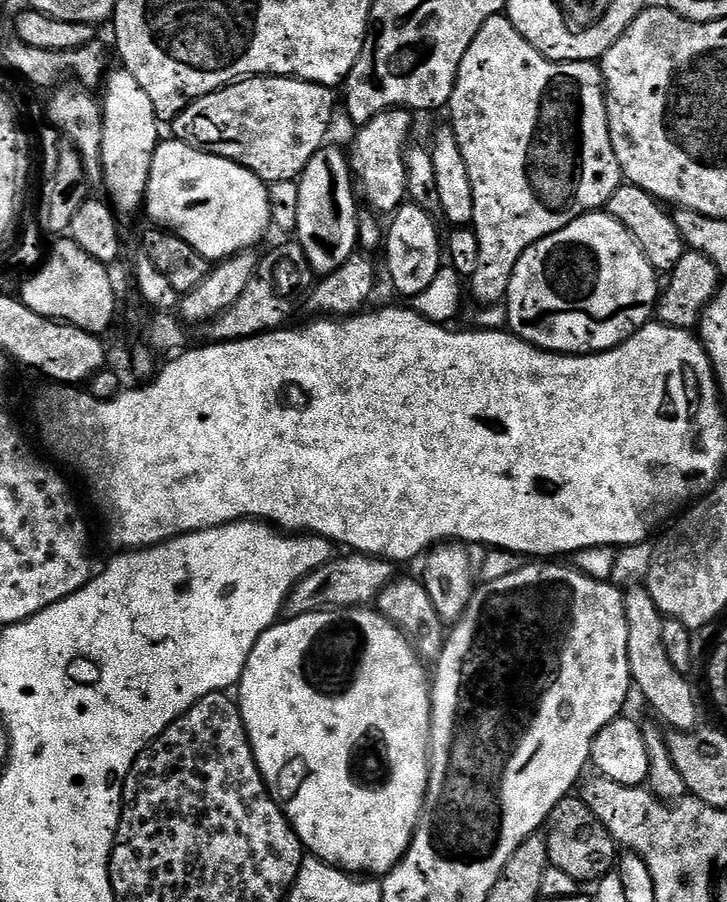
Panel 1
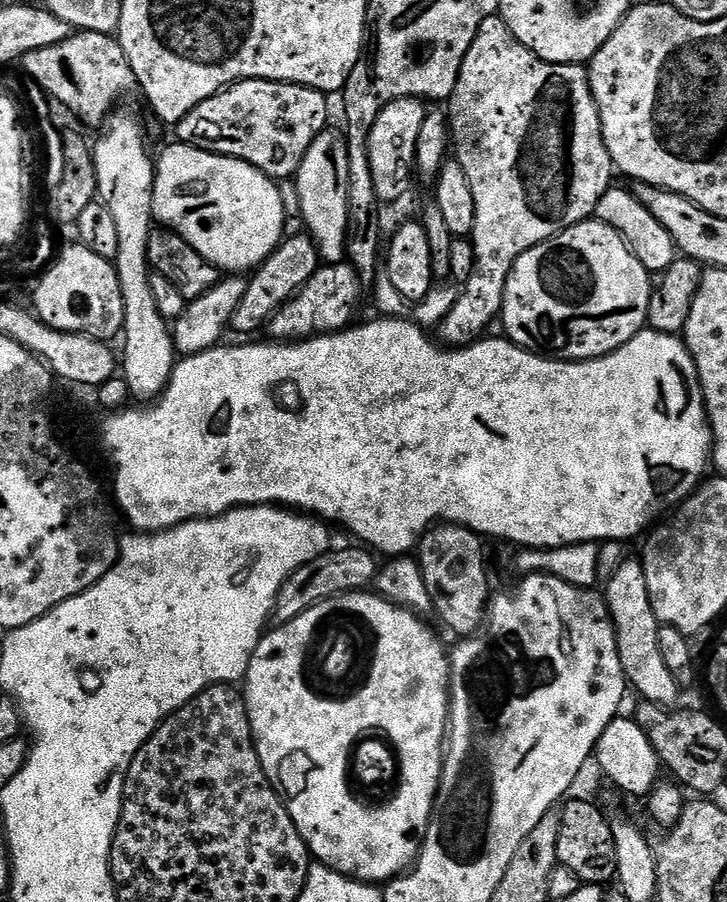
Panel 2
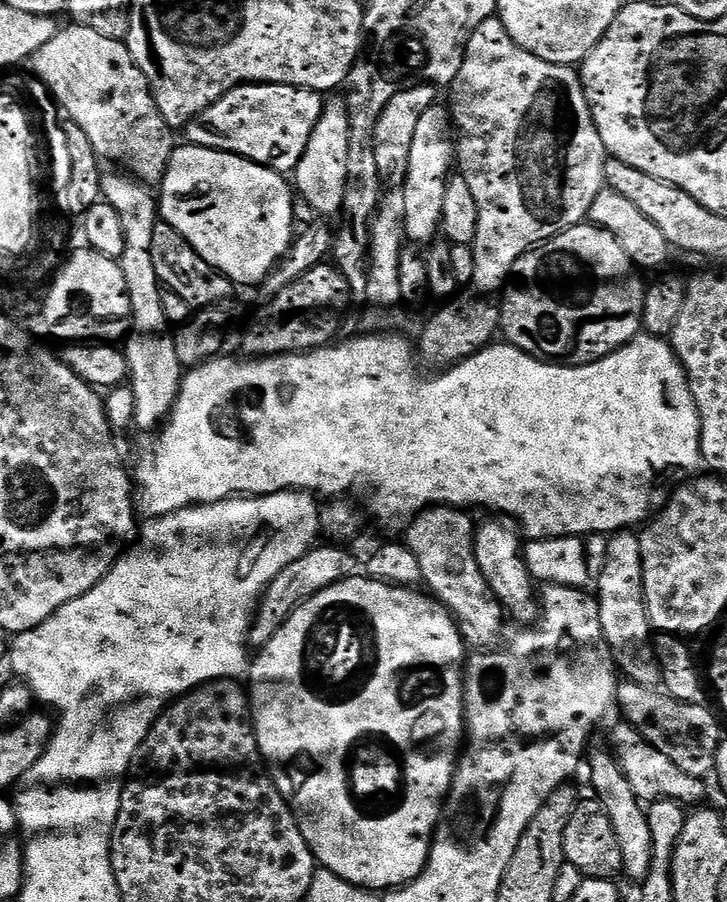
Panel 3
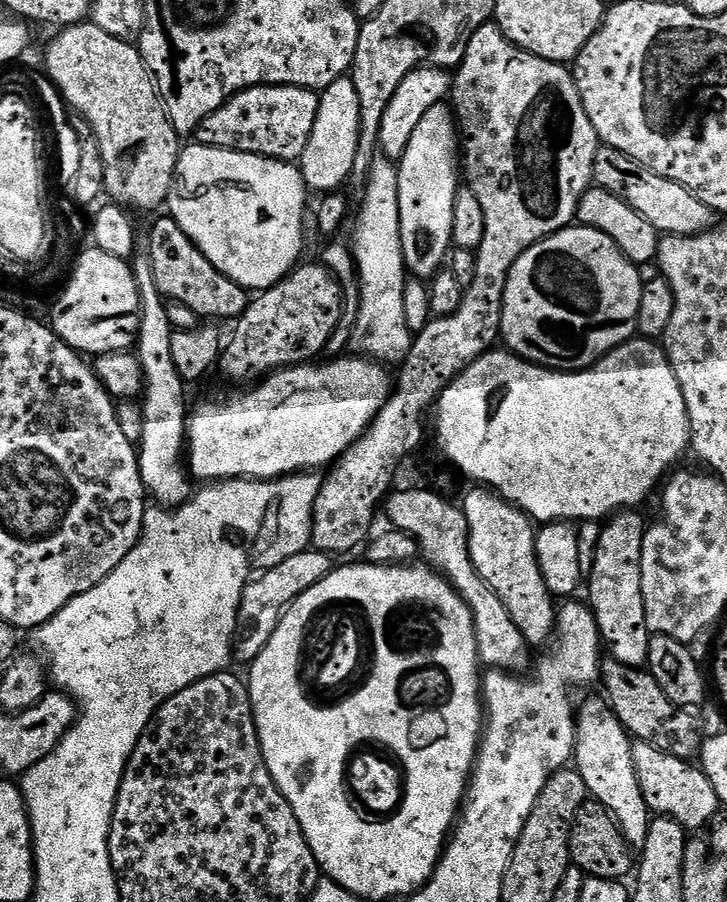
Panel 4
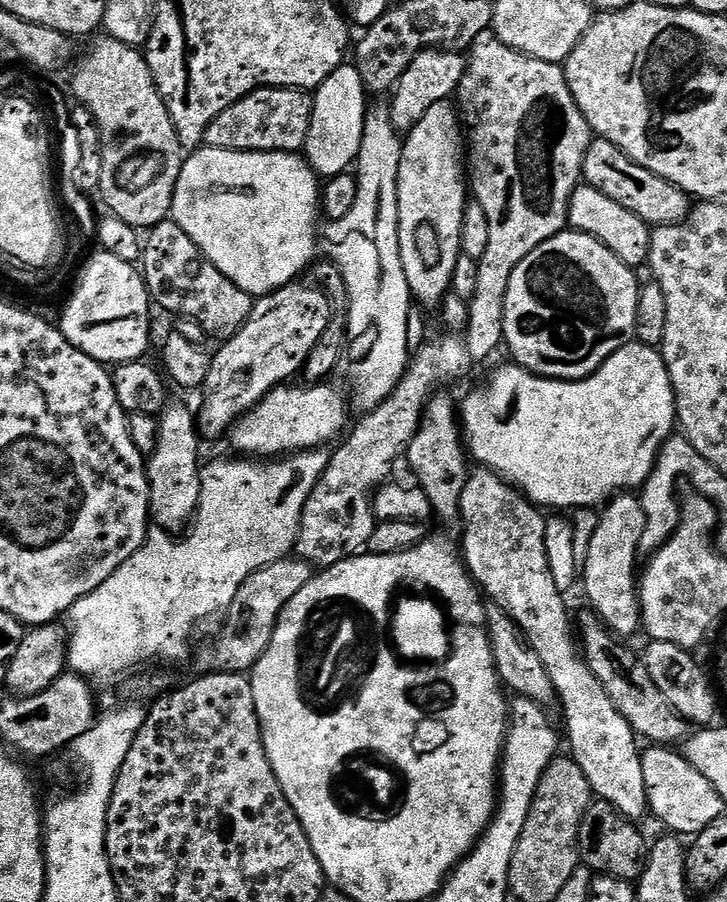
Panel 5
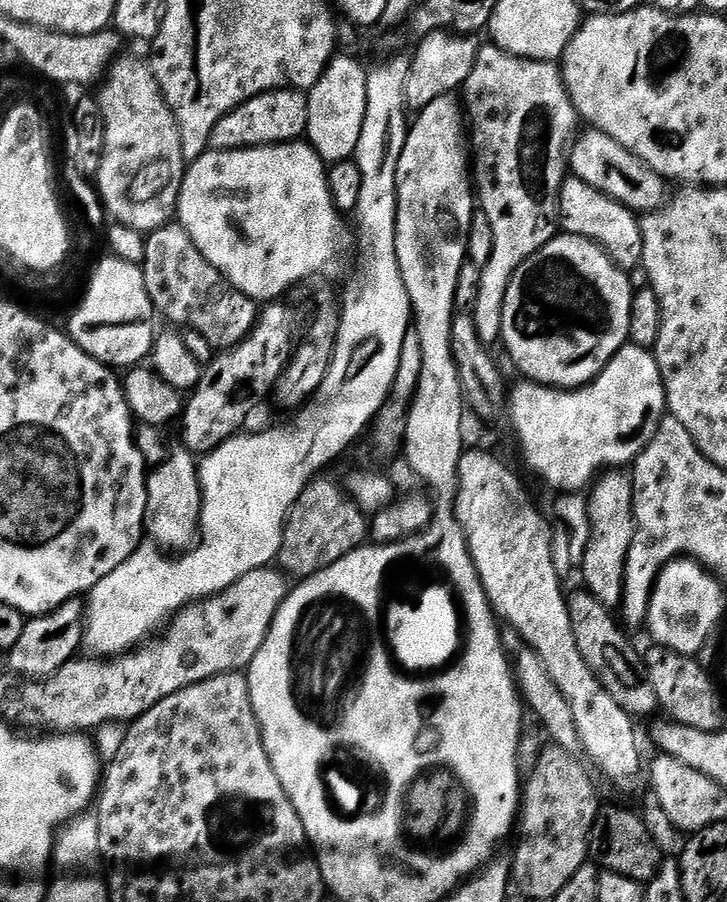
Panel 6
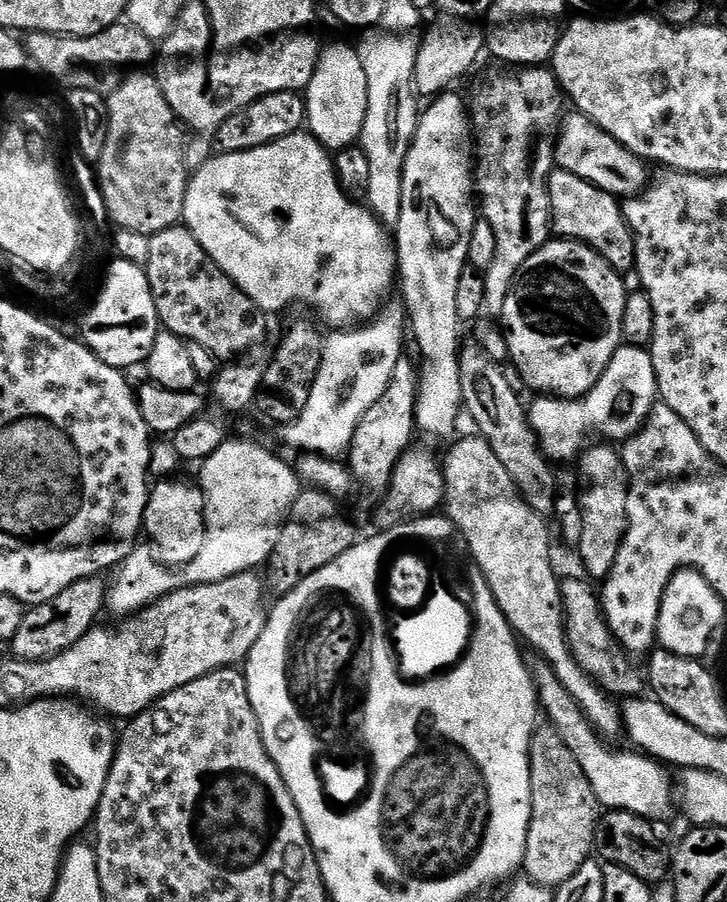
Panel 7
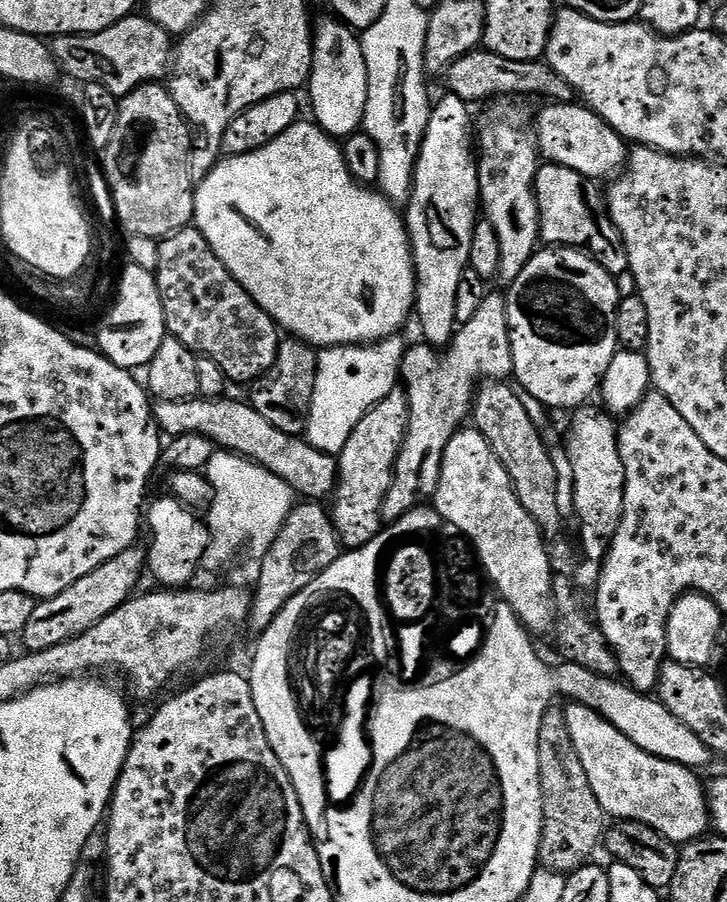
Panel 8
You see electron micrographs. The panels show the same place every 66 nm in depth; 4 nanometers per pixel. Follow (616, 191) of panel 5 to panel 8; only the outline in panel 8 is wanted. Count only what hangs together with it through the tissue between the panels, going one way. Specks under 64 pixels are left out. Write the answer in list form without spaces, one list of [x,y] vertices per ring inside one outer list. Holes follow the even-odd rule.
[[[552,102],[534,116],[538,152],[545,161],[566,166],[589,181],[615,177],[625,167],[630,150],[626,141],[598,114],[580,102]]]

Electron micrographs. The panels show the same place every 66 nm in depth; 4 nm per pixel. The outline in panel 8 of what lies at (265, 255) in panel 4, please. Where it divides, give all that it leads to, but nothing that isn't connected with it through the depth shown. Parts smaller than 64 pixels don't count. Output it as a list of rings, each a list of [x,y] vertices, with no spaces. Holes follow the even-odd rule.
[[[315,122],[304,123],[290,126],[286,134],[278,134],[274,142],[250,154],[230,156],[217,162],[195,185],[194,227],[204,235],[206,242],[210,242],[210,250],[222,258],[226,270],[238,278],[254,302],[258,302],[258,306],[262,306],[262,310],[266,310],[270,319],[275,320],[289,337],[303,340],[316,350],[339,348],[345,344],[374,344],[395,337],[399,333],[396,331],[410,320],[416,302],[416,268],[412,264],[412,246],[408,243],[405,217],[396,213],[397,205],[387,196],[371,187],[361,186],[346,170],[344,149],[333,137],[325,134]]]

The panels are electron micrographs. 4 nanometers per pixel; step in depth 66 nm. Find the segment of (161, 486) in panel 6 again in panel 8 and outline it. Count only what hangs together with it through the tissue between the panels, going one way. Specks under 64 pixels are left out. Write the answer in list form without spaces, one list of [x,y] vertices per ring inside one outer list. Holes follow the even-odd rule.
[[[164,494],[161,500],[156,500],[147,505],[146,508],[146,528],[153,532],[152,545],[146,548],[146,568],[152,576],[157,580],[157,585],[163,586],[168,590],[180,590],[188,584],[196,576],[196,571],[201,571],[204,562],[204,551],[208,549],[209,534],[207,523],[203,519],[200,520],[193,509],[188,508],[181,500],[176,499],[171,494]]]

